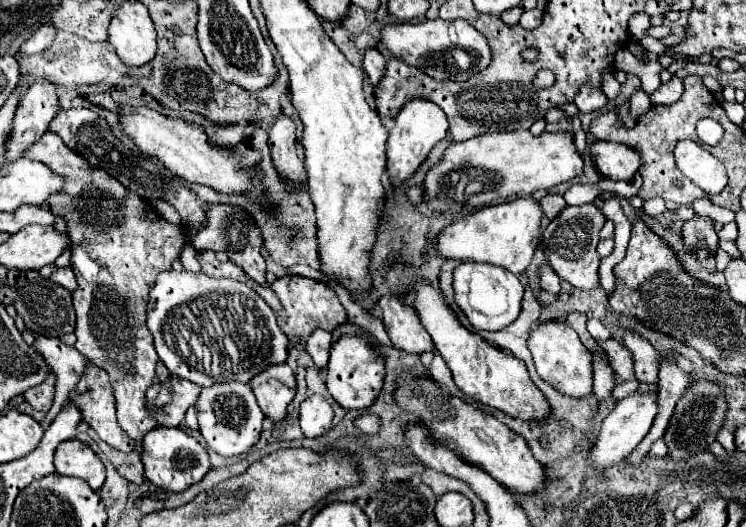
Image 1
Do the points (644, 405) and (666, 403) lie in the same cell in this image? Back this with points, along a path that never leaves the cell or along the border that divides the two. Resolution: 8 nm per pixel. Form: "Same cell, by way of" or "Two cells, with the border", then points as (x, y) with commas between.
Two cells, with the border (628, 457), (636, 449), (636, 446), (640, 445), (644, 436), (648, 434), (656, 417), (657, 383)

